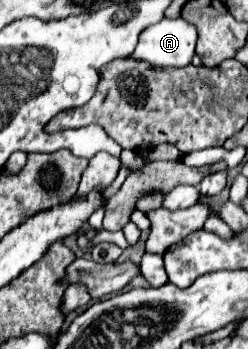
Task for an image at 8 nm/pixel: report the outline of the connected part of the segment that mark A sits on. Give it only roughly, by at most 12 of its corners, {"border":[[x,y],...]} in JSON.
{"border":[[184,18],[148,26],[132,54],[156,68],[188,66],[196,28]]}

